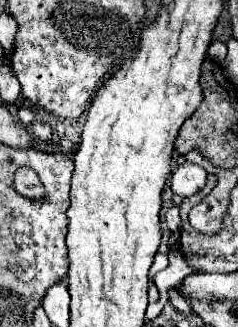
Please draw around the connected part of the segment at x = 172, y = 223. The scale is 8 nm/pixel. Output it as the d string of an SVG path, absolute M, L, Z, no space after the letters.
M173 205L169 211L167 211L167 215L165 215L165 221L167 221L167 227L173 231L173 233L177 233L179 235L179 231L181 231L181 219L179 219L179 205Z

